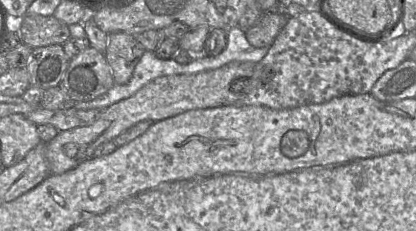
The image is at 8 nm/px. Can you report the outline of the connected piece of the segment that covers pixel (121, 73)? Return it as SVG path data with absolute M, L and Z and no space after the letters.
M124 32L108 34L105 57L111 67L115 84L124 85L131 79L144 52L135 36Z

